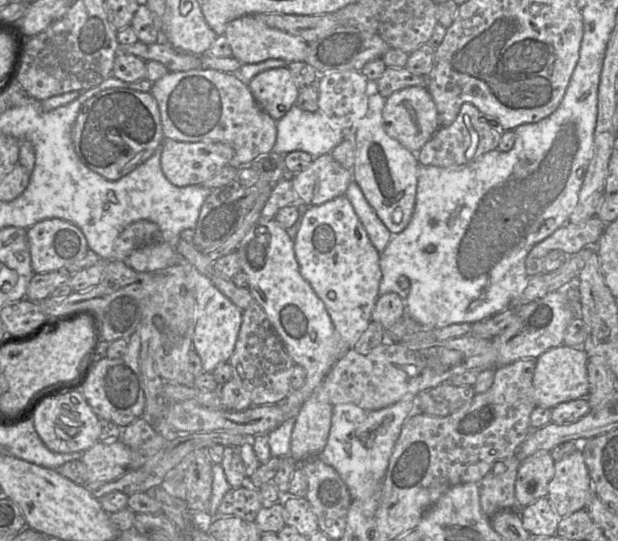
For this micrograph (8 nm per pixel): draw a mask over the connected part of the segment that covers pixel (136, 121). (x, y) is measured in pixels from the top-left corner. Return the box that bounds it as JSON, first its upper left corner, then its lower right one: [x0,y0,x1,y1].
[71,87,165,181]

